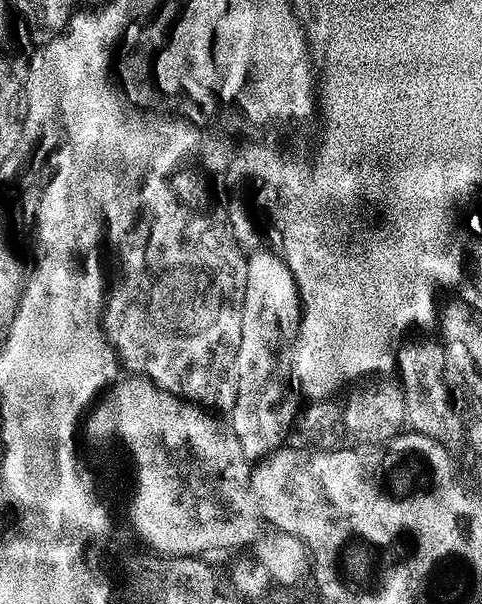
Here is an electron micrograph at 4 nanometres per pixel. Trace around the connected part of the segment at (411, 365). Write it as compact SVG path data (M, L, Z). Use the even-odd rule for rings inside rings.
M416 338L410 343L401 343L397 350L394 364L403 390L403 408L409 429L434 438L446 448L452 447L452 444L461 439L462 419L450 404L448 390L443 382L444 370L448 368L443 343L434 338Z

